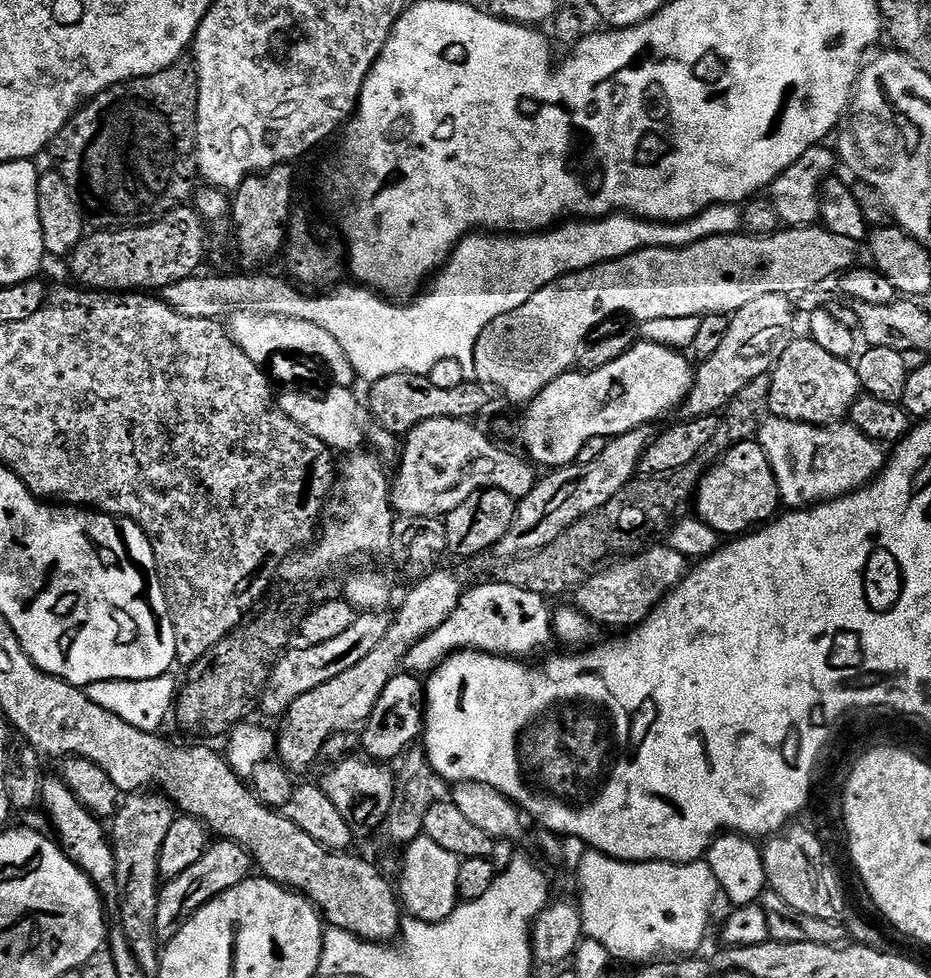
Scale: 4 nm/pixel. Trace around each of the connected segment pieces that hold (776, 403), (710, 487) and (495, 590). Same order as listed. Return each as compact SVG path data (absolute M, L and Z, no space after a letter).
M811 338L803 339L793 339L779 353L770 373L771 411L791 420L821 426L843 421L851 413L853 402L862 392L855 367L847 360L834 358L834 354L822 350L822 346L818 346L818 342Z
M755 439L734 445L725 454L724 461L717 468L710 469L701 478L697 488L695 485L694 500L695 496L695 515L728 538L755 529L773 519L782 504L774 470L770 470L770 462Z
M495 582L496 584L480 584L461 595L456 609L446 618L444 624L425 636L406 657L409 669L420 670L427 664L437 665L440 661L461 650L491 652L509 658L528 658L539 648L553 643L552 626L553 609L548 609L549 601L538 594L530 594L530 590L520 590L513 584Z

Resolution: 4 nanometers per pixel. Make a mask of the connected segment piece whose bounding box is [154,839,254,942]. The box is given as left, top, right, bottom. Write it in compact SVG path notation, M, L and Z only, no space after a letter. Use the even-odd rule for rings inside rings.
M221 839L209 843L206 854L202 854L202 858L194 862L190 870L178 874L178 878L167 881L161 887L158 918L154 918L157 940L161 942L173 940L178 930L182 930L182 926L186 926L186 922L192 920L193 914L199 908L206 906L214 898L218 898L226 890L238 886L243 880L249 879L251 872L248 871L253 871L253 868L254 861L241 844Z

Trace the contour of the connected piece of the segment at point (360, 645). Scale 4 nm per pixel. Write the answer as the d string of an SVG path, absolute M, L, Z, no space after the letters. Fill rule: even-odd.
M364 610L357 615L354 626L350 626L350 630L346 630L346 634L338 634L338 638L330 638L330 642L299 646L300 648L289 647L277 659L276 666L272 669L272 677L268 679L268 685L264 688L262 712L264 708L264 712L268 716L283 717L289 706L302 694L322 686L322 682L330 682L330 678L338 678L338 674L346 674L346 670L358 666L358 662L362 662L362 658L366 658L366 654L375 650L382 642L382 638L386 638L393 622L393 617L387 616L388 614L384 610Z

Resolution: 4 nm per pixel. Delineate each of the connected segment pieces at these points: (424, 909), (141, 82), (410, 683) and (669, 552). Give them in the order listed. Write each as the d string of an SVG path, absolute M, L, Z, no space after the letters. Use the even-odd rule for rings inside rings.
M420 835L412 844L403 849L404 869L398 880L398 899L403 911L411 919L437 924L446 918L458 906L458 870L461 859L450 854L450 850L438 846L438 842L430 842L426 835Z
M173 66L162 70L158 74L139 76L133 80L127 80L121 84L115 84L113 88L97 94L94 99L88 101L79 112L73 116L56 139L50 145L50 153L56 159L55 171L60 173L73 189L79 190L78 199L87 215L96 223L95 227L100 230L119 230L122 228L141 228L143 224L152 224L161 220L167 212L187 205L193 199L198 188L198 169L196 167L196 111L198 110L198 86L196 85L195 71L184 69L184 66Z
M400 670L390 678L390 682L386 682L374 706L374 714L360 732L359 747L365 757L377 762L396 762L421 739L424 731L423 704L426 688L422 680L416 676L419 675L408 670Z
M648 546L635 554L613 559L607 566L593 571L575 589L575 607L597 625L613 624L616 628L622 628L626 624L627 626L640 624L649 612L684 579L690 568L689 561L678 550L667 546L652 547Z

